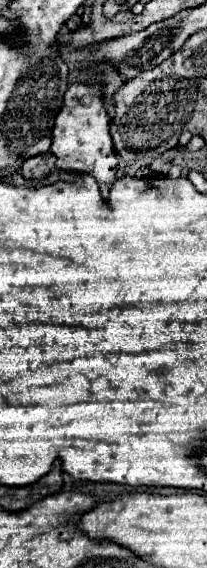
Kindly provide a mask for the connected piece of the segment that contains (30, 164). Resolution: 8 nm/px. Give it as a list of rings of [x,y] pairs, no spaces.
[[[52,152],[38,154],[38,156],[28,158],[22,164],[22,172],[26,174],[26,178],[44,178],[48,174],[48,170],[54,170],[54,164],[56,164],[56,158]]]

